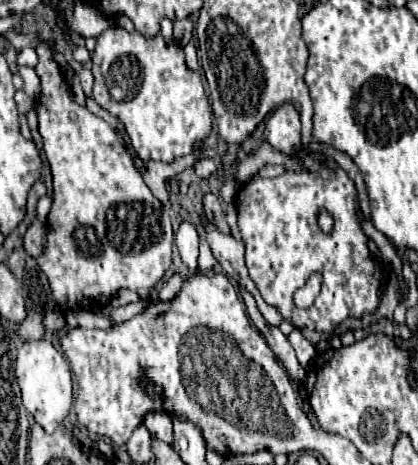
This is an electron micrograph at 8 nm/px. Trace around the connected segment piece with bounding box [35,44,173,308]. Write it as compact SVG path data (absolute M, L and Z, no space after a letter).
M39 44L35 50L39 54L39 64L35 70L43 88L35 110L39 116L39 132L43 136L43 150L53 174L53 206L47 218L47 250L37 262L49 280L51 294L65 308L83 306L87 298L107 304L121 288L129 288L147 298L149 290L171 266L173 230L169 214L151 194L125 146L119 142L115 130L91 114L87 106L79 106L71 98L61 68L51 60L53 50L45 44Z

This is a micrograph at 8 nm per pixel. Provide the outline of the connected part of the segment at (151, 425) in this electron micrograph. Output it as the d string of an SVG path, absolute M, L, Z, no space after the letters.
M149 412L143 420L143 426L151 432L151 436L161 438L165 442L173 442L173 430L171 430L171 420L165 412Z

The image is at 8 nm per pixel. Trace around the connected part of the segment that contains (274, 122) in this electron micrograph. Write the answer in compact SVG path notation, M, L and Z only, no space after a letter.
M293 104L279 106L269 120L265 120L265 140L279 152L291 154L295 144L301 142L299 112Z

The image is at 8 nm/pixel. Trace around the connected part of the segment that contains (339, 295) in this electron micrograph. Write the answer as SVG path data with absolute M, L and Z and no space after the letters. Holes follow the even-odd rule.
M305 154L303 156L303 170L293 172L287 170L281 176L275 178L263 178L253 176L237 194L235 206L239 212L239 228L245 244L245 264L249 270L249 276L257 284L263 300L279 310L285 322L289 322L295 328L309 328L315 332L333 332L337 324L341 324L345 318L363 318L365 314L373 314L381 304L381 290L385 284L385 274L381 270L381 264L371 260L369 252L369 238L365 236L361 228L361 218L357 216L359 210L359 198L355 190L355 182L347 176L343 168L331 168L323 162L319 162L315 156ZM319 210L327 210L333 216L333 232L325 234L319 228ZM313 272L323 274L321 292L315 298L313 306L303 310L297 308L291 300L295 290L303 288Z

